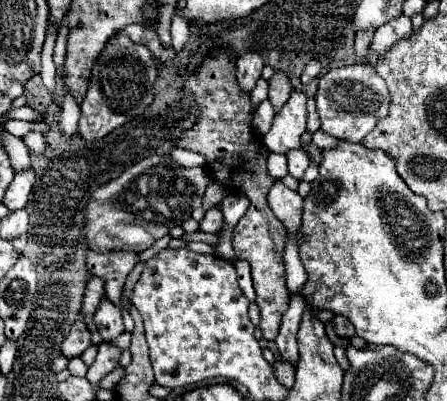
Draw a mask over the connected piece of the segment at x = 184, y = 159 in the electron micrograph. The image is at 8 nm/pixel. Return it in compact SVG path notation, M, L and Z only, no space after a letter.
M173 148L173 150L171 150L171 156L173 156L173 160L175 160L175 162L179 162L179 164L181 164L181 166L185 166L185 168L205 164L203 154L199 154L199 156L197 156L195 152L189 152L189 150L183 150L183 148Z

